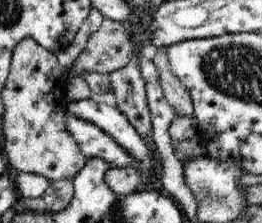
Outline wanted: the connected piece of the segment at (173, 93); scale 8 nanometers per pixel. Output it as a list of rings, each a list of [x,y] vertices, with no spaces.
[[[166,47],[157,49],[153,57],[156,66],[164,97],[172,106],[175,115],[193,116],[193,103],[188,91],[181,85],[181,82],[172,74]]]

